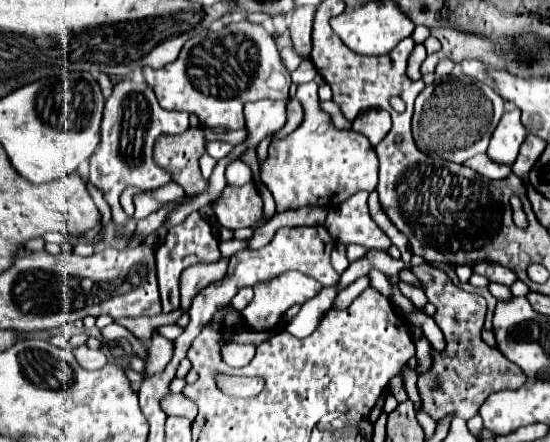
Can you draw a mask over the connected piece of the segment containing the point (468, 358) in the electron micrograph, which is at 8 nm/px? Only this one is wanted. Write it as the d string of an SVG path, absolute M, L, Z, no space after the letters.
M431 264L413 266L411 272L421 282L421 290L425 292L427 300L437 306L437 326L441 328L447 344L443 352L431 348L431 368L417 378L423 410L437 422L441 422L445 416L471 420L489 394L521 388L527 382L525 374L521 374L521 368L509 362L499 350L489 348L481 338L487 312L485 298L457 288L443 270L433 268Z

